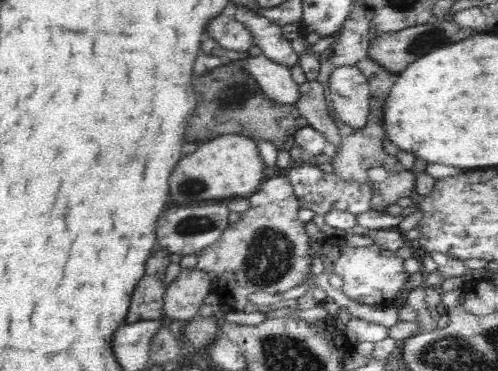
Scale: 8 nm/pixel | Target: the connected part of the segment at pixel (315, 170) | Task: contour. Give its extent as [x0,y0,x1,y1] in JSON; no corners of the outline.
[283,158,373,216]

